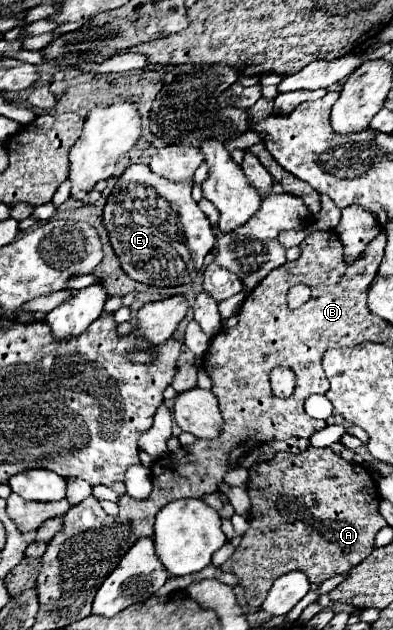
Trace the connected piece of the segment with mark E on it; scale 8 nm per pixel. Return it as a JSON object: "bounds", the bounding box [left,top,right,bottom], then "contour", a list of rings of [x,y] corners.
{"bounds":[104,162,216,288],"contour":[[[206,162],[196,170],[194,178],[182,182],[162,178],[146,164],[134,164],[120,176],[104,208],[104,224],[122,270],[132,280],[160,288],[196,280],[206,254],[216,242],[210,220],[192,200],[192,188],[206,178]]]}

